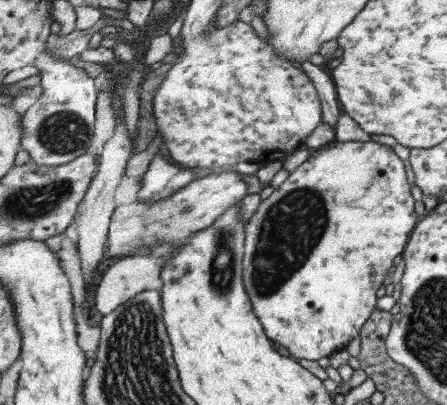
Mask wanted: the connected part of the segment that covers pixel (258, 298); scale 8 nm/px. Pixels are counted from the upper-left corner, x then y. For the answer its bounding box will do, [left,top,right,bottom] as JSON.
[243,141,420,361]

